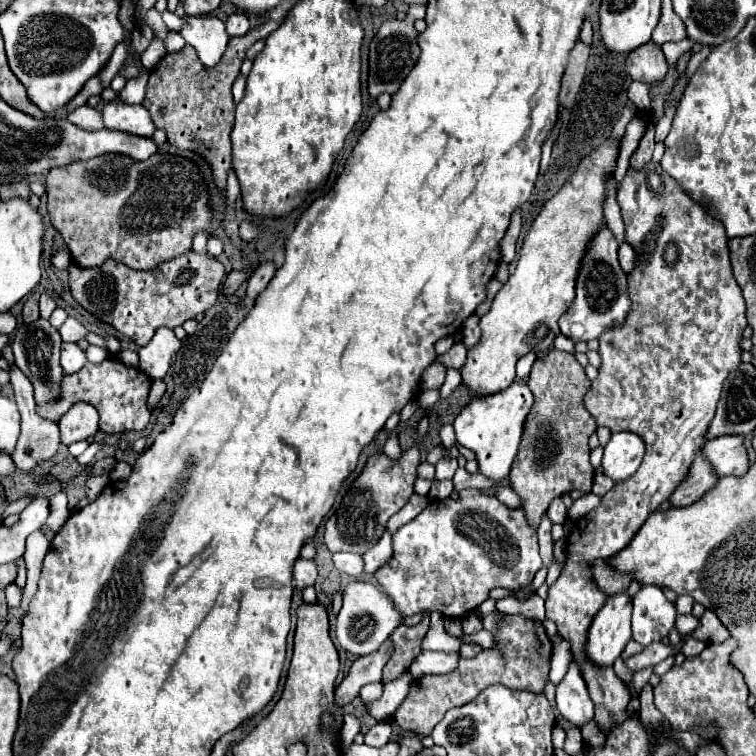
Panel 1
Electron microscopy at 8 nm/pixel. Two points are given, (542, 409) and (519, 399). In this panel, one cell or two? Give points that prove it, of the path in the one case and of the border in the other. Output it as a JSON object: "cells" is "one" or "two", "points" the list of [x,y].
{"cells":"two","points":[[509,478],[518,453],[519,443],[521,442],[523,425],[534,403],[534,397],[527,385],[527,381]]}

